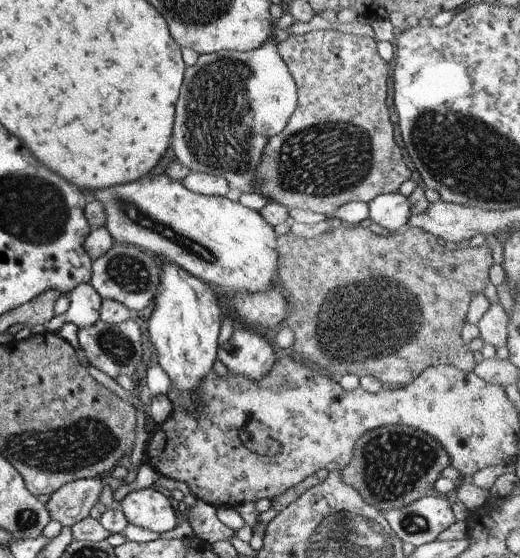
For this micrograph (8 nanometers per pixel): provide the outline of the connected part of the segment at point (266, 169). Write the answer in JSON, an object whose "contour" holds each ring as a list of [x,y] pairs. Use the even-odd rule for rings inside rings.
{"contour":[[[309,31],[304,35],[292,35],[281,41],[277,46],[279,57],[287,65],[287,70],[296,86],[297,102],[293,113],[289,117],[287,124],[277,135],[269,137],[261,151],[261,161],[255,169],[255,189],[251,193],[257,193],[261,197],[267,197],[279,205],[283,205],[288,210],[297,208],[299,210],[308,210],[317,214],[331,217],[341,205],[350,202],[368,203],[377,197],[377,195],[397,192],[403,181],[407,181],[411,176],[411,171],[405,167],[401,151],[395,141],[393,141],[393,127],[389,121],[385,97],[387,97],[387,77],[389,77],[389,65],[379,57],[376,49],[376,41],[371,37],[361,35],[347,35],[339,31]]]}

